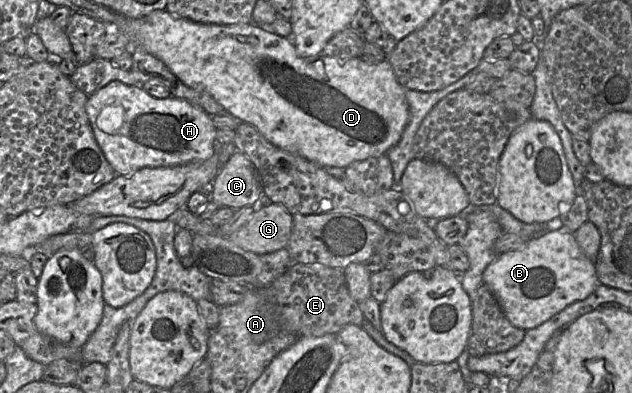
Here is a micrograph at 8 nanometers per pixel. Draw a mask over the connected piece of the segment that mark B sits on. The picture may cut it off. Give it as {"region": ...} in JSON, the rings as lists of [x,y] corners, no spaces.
{"region":[[[566,229],[545,231],[529,239],[520,249],[498,255],[486,267],[482,279],[508,321],[525,331],[543,324],[568,305],[586,299],[599,284],[595,263],[584,255],[574,233]]]}

